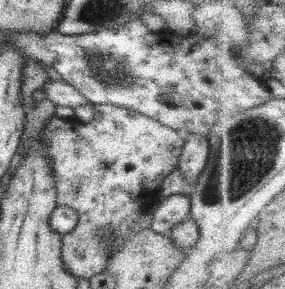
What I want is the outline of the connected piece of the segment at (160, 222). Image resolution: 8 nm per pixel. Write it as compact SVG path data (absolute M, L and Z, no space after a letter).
M185 195L159 198L151 213L151 230L167 236L171 229L190 218L190 198Z

